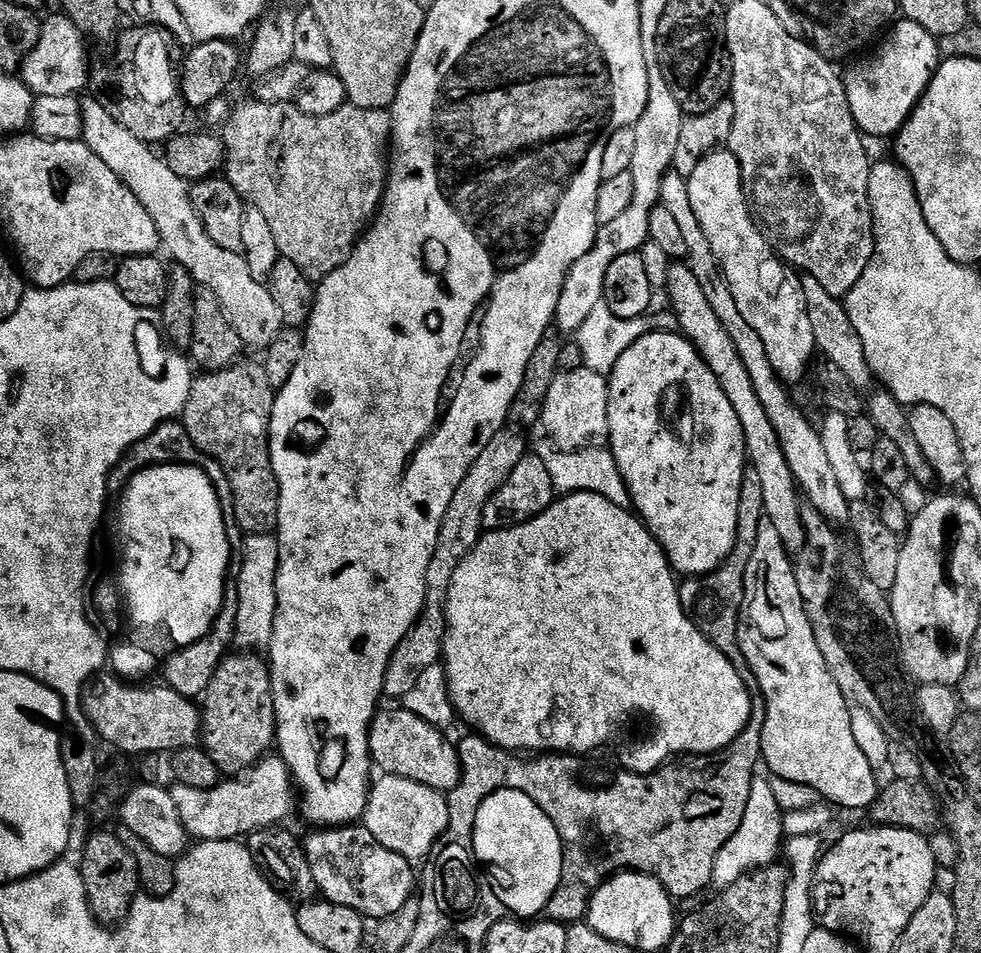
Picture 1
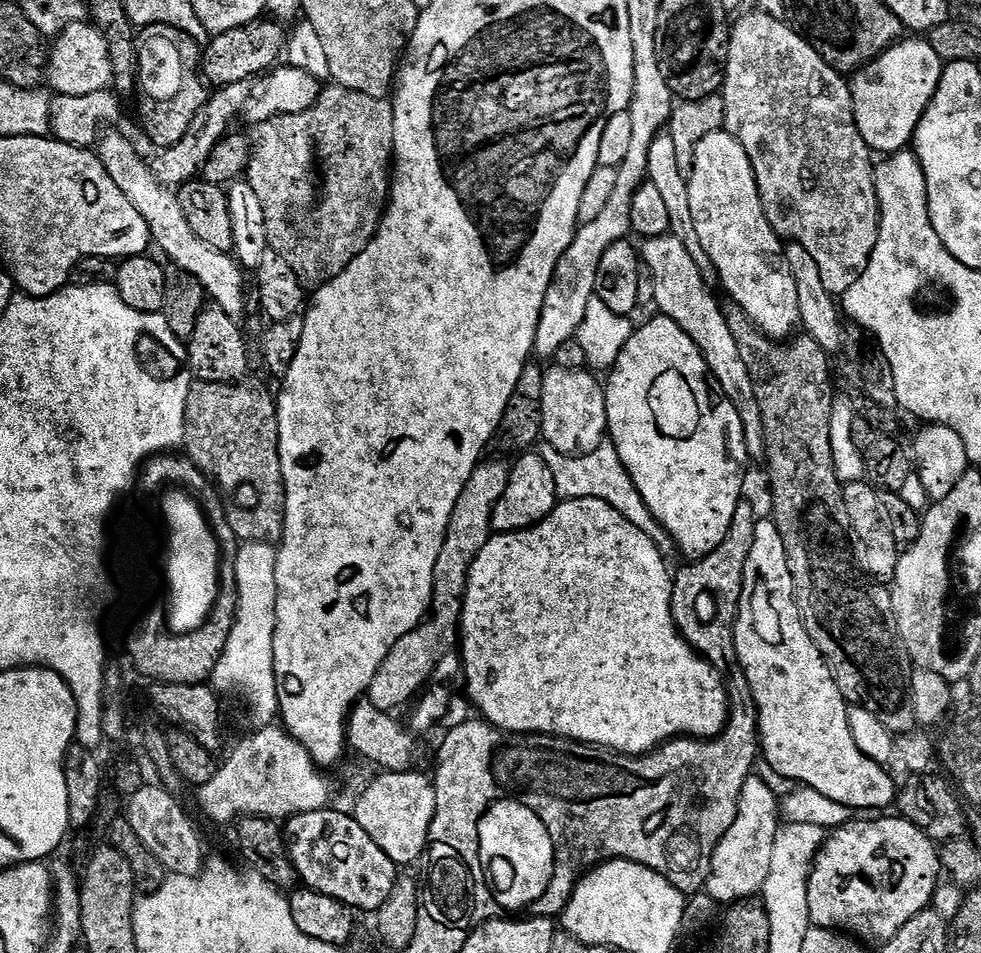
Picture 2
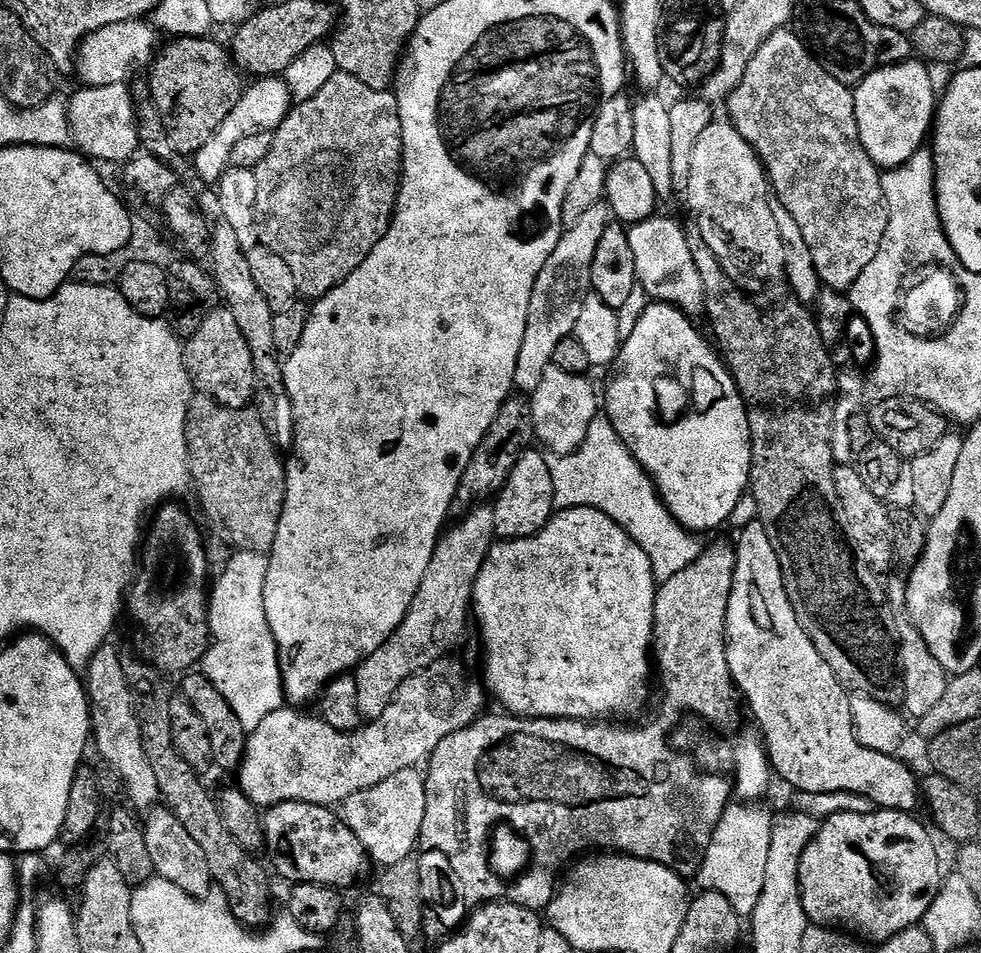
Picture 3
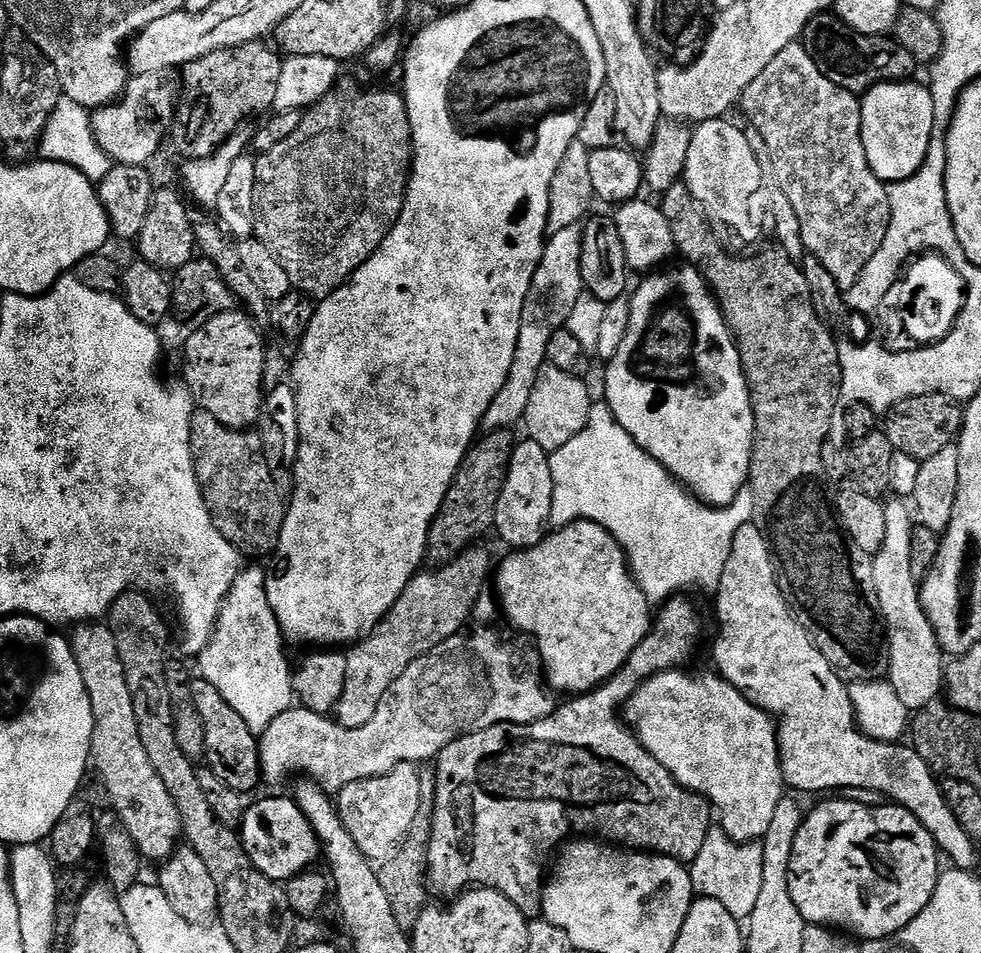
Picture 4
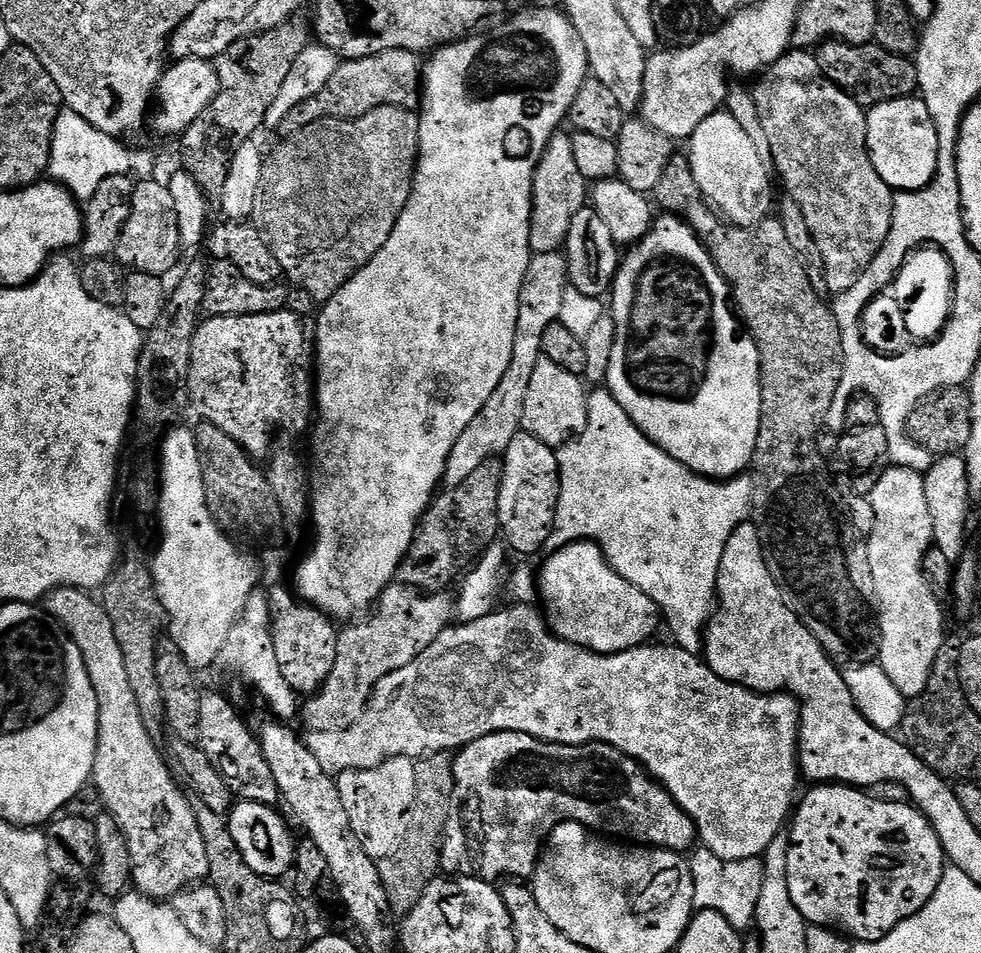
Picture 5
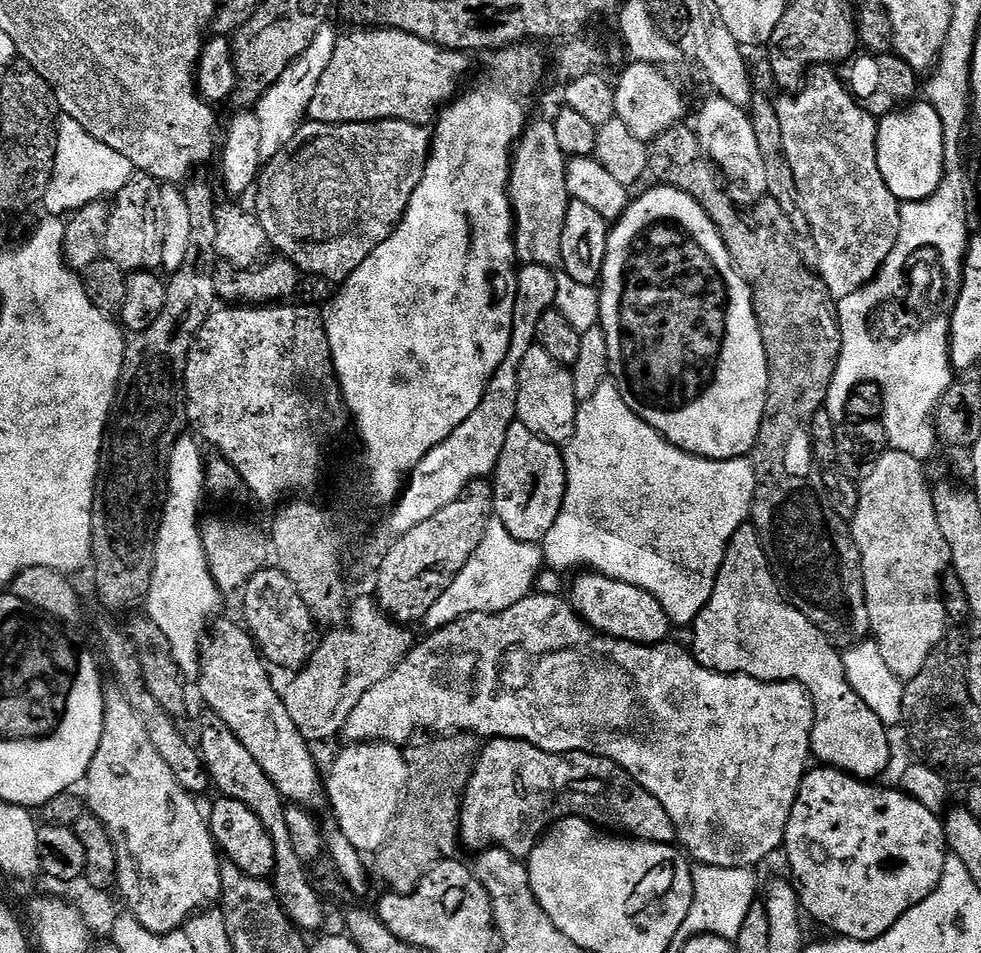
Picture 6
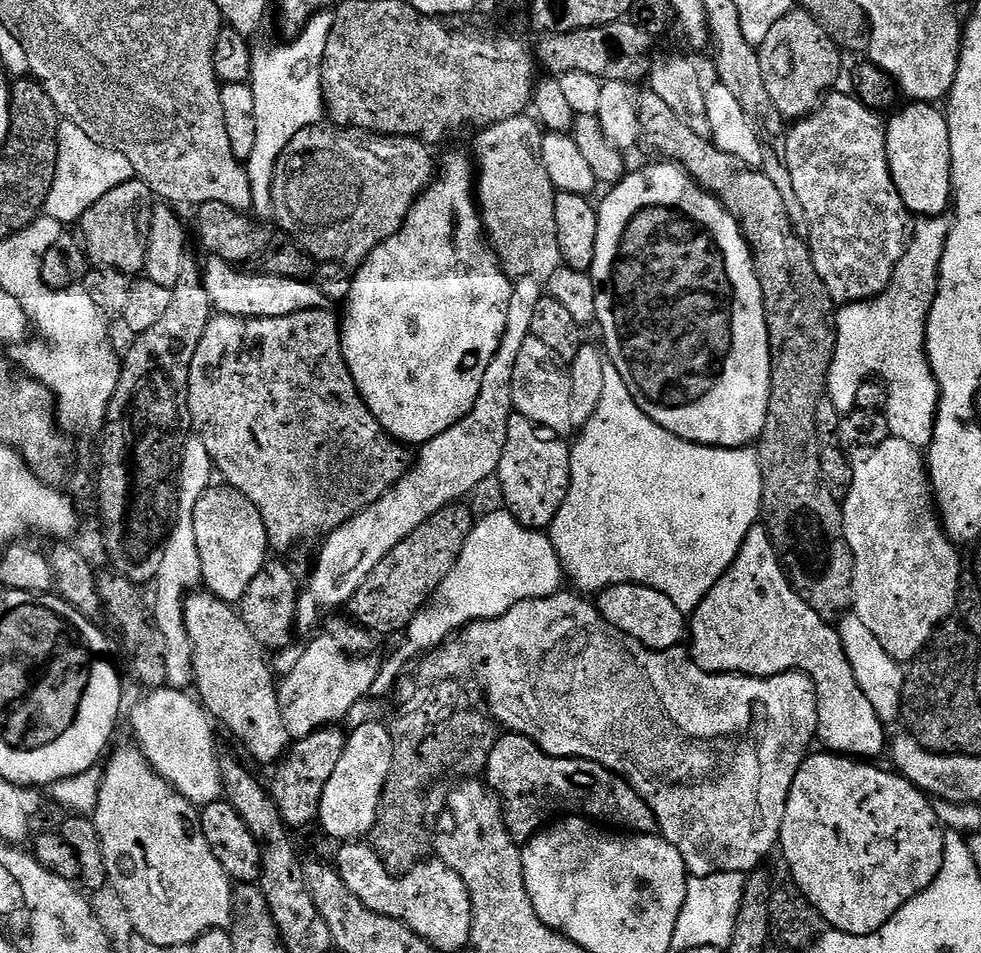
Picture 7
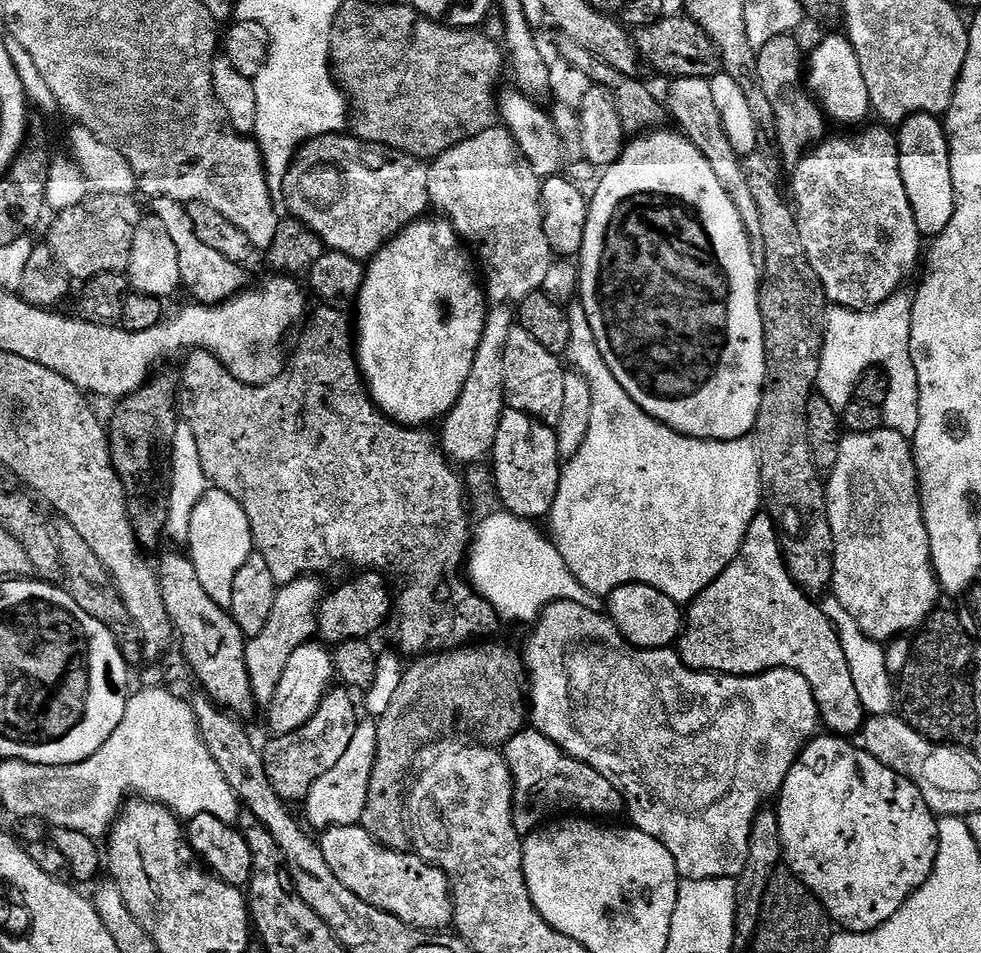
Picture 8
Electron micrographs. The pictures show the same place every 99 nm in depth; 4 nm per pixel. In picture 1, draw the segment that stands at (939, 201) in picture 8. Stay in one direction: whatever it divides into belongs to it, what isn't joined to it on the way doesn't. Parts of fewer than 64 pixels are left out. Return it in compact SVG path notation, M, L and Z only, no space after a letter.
M901 19L887 36L875 49L877 52L873 56L865 55L860 58L865 60L857 59L857 64L848 73L845 71L842 76L846 98L854 114L854 122L868 138L895 137L900 127L908 121L917 102L924 96L924 91L936 77L936 70L942 63L937 37L922 30L918 22Z

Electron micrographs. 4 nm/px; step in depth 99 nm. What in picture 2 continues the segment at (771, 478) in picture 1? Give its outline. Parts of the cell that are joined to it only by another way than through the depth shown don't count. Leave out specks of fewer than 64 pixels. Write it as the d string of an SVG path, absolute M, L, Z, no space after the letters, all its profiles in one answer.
M674 235L659 236L644 240L638 251L646 271L654 278L654 304L659 315L670 318L690 334L694 346L706 358L706 366L712 371L716 385L722 394L738 410L738 418L742 418L742 430L746 438L746 450L753 461L760 462L764 458L764 431L762 430L762 410L758 406L758 397L754 394L754 382L750 382L750 374L742 363L742 354L738 351L738 342L734 342L734 334L730 334L730 326L726 326L724 308L716 301L713 289L702 278L702 270L698 270L698 262L690 258L690 250L678 242Z

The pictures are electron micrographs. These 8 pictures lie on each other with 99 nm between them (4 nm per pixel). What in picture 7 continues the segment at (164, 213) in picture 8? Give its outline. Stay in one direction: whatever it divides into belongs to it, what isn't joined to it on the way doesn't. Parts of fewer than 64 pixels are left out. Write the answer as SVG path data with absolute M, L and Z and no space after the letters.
M208 256L203 263L203 284L206 286L215 313L224 316L236 316L244 319L280 318L288 314L302 313L303 310L324 309L329 307L316 284L311 281L282 278L265 272L248 274L228 264L217 256Z

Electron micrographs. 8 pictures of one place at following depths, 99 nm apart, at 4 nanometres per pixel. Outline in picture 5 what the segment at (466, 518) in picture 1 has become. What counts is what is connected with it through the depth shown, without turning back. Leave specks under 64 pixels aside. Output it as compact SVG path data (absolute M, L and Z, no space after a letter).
M393 582L388 585L374 607L359 622L352 622L348 628L338 635L338 658L334 658L334 670L330 670L330 678L315 694L309 695L308 700L302 704L302 720L304 716L305 729L308 732L337 732L343 728L349 728L362 718L369 700L372 698L372 691L378 686L382 678L394 674L394 670L402 670L402 666L410 666L438 634L442 634L453 623L454 600L447 591L442 592L419 592L411 588L409 584Z

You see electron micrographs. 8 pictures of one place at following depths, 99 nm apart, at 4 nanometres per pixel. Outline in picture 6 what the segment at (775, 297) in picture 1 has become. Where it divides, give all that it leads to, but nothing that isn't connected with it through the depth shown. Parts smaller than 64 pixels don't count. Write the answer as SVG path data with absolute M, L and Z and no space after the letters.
M711 99L701 106L700 113L696 116L696 136L708 159L719 169L723 179L729 180L729 184L726 184L728 195L741 206L751 206L768 196L766 166L762 162L762 150L758 150L758 138L754 138L752 117L745 109L734 106L731 102Z

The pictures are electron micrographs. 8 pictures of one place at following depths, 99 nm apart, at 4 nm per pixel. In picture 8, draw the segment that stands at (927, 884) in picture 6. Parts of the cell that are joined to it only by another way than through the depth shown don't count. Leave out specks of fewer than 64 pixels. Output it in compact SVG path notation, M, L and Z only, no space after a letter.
M820 734L809 740L806 747L800 751L800 757L794 762L790 774L786 774L786 782L780 787L778 793L778 815L780 817L780 841L784 847L782 857L787 871L793 872L798 879L816 895L816 901L828 912L828 919L833 925L839 926L845 932L872 932L882 926L919 890L930 878L938 858L938 817L935 812L926 806L922 794L916 784L912 784L902 774L882 766L878 758L871 756L859 743L848 738L841 738L831 734Z

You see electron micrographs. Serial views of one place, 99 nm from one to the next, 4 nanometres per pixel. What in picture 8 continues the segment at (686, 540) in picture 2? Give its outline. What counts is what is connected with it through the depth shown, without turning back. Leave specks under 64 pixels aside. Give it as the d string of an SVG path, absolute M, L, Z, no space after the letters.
M653 130L633 139L636 141L632 145L629 143L619 158L603 169L601 176L604 177L600 185L599 180L595 185L596 193L588 200L586 238L578 257L578 304L584 307L584 316L588 319L587 331L594 341L596 351L602 354L602 358L606 358L610 374L618 378L622 390L626 390L626 394L630 394L630 398L634 398L634 402L646 410L646 414L684 436L693 436L695 440L743 440L756 427L764 383L768 377L760 313L762 268L752 253L752 239L746 234L746 226L742 226L742 218L738 218L738 206L734 206L734 202L730 202L730 194L722 190L722 182L718 182L714 170L710 170L710 162L706 162L700 151L679 131L664 131Z

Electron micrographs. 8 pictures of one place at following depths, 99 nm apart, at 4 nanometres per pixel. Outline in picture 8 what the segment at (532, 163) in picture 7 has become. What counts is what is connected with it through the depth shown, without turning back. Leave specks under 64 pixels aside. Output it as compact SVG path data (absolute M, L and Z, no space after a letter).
M491 128L446 150L446 154L428 164L428 177L431 207L437 208L440 211L437 213L452 223L461 240L474 253L482 273L482 287L493 305L516 306L530 294L543 289L546 274L554 262L554 253L550 242L546 242L544 211L540 205L542 178L534 174L530 162L507 128Z

